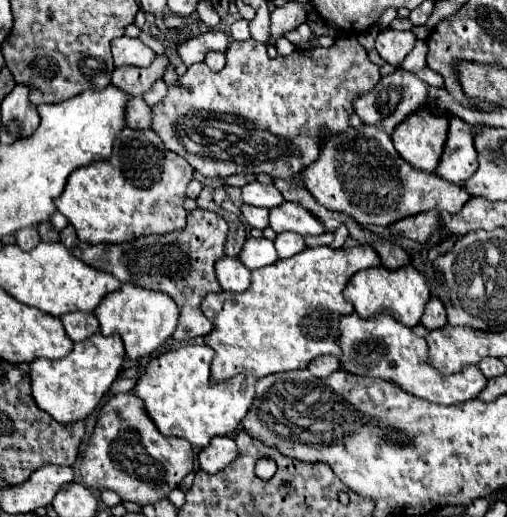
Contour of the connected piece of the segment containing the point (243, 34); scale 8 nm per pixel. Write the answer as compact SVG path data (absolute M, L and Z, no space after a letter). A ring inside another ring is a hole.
M238 20L230 26L232 30L232 38L234 40L248 40L250 38L250 30L248 30L248 22L246 20Z

